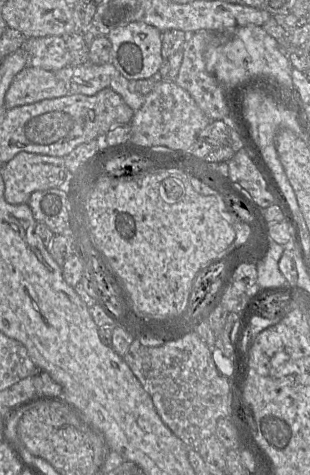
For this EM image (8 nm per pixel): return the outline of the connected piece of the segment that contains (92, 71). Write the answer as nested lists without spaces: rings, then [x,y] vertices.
[[[91,62],[78,66],[67,65],[54,73],[65,83],[69,94],[93,96],[102,89],[111,88],[135,112],[144,103],[145,96],[130,91],[129,80],[122,76],[111,62],[101,65]]]

